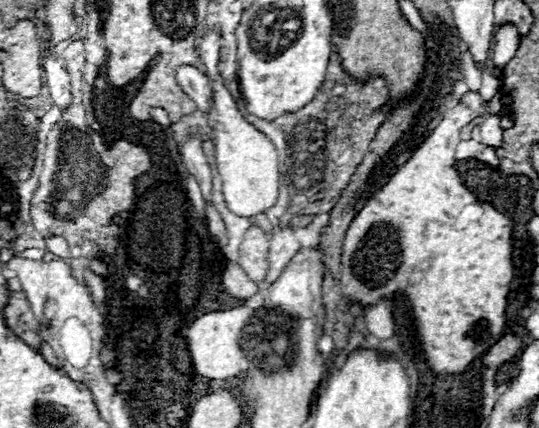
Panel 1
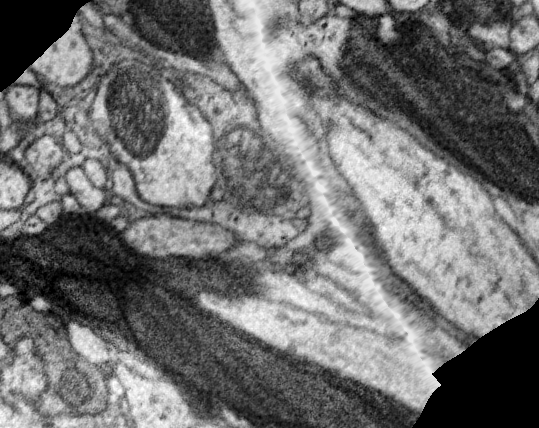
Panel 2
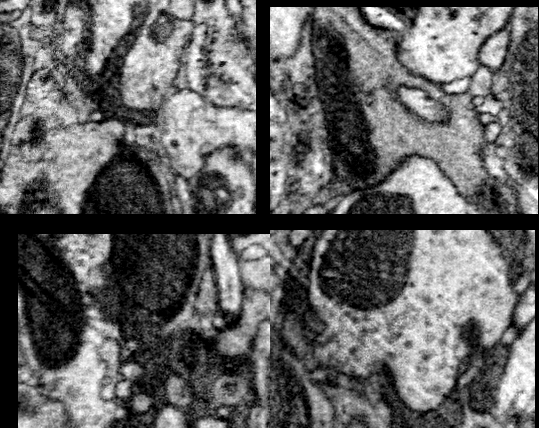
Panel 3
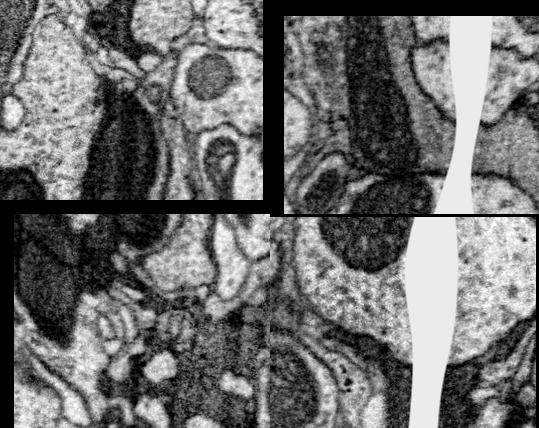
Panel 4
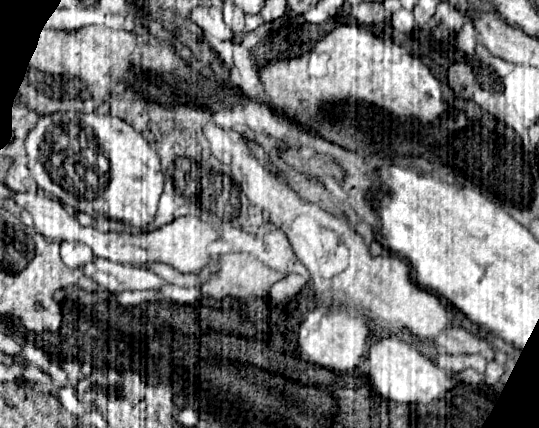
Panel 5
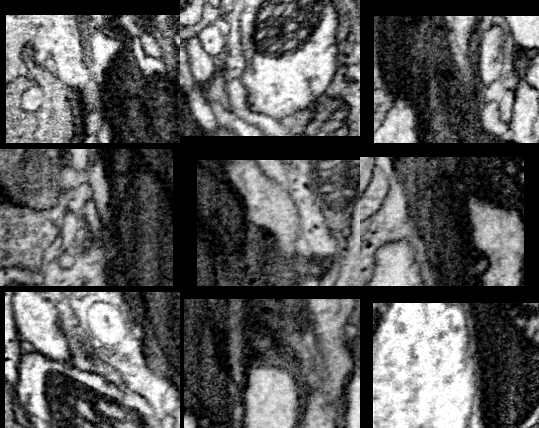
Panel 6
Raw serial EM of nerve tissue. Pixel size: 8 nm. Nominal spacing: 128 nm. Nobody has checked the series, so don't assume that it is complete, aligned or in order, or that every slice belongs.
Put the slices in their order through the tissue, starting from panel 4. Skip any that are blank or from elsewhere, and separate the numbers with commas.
4, 3, 1, 5, 6, 2

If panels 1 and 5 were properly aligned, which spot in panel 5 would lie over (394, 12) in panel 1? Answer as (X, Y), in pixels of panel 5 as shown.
(107, 45)

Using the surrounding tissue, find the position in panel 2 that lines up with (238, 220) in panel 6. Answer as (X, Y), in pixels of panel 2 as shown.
(216, 277)

